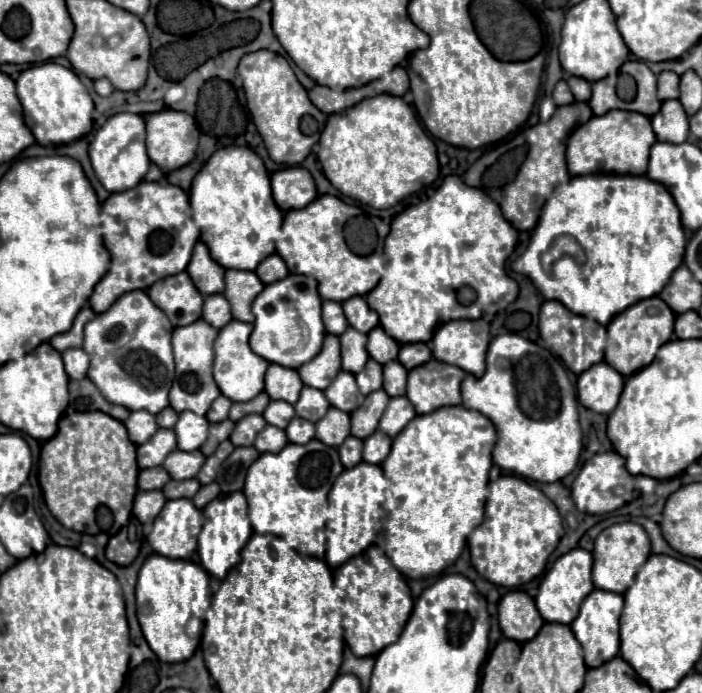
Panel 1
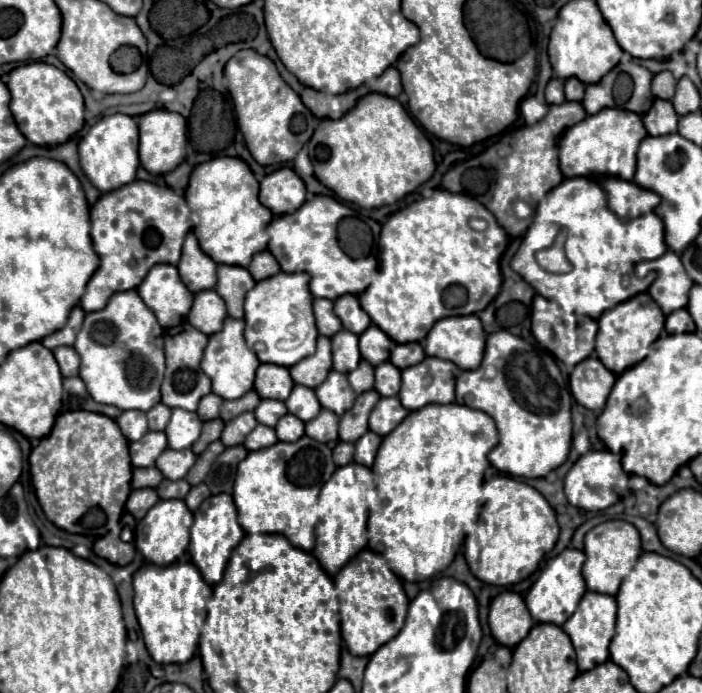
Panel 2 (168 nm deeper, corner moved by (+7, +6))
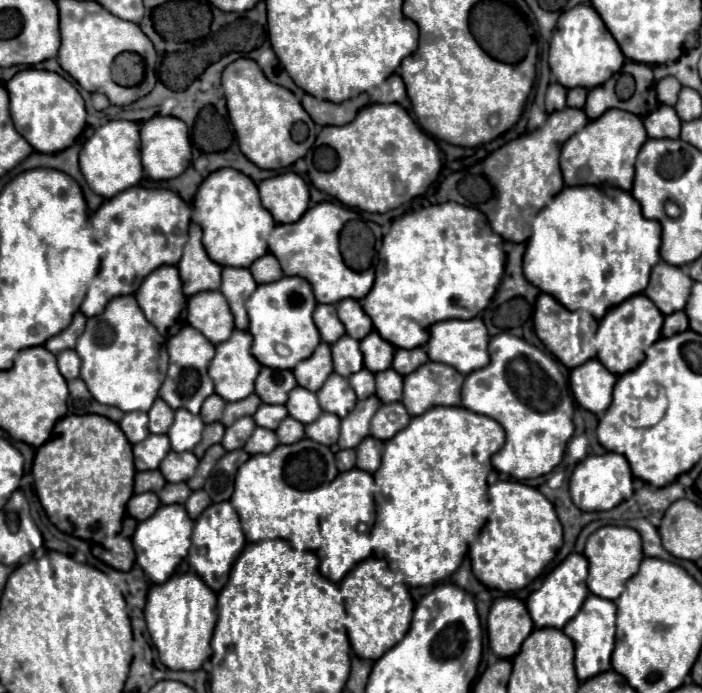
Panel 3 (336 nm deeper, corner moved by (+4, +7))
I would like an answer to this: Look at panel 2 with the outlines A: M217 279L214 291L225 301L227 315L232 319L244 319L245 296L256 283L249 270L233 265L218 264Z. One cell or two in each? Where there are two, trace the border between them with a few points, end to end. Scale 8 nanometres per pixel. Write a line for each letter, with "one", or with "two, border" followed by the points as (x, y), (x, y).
A: one

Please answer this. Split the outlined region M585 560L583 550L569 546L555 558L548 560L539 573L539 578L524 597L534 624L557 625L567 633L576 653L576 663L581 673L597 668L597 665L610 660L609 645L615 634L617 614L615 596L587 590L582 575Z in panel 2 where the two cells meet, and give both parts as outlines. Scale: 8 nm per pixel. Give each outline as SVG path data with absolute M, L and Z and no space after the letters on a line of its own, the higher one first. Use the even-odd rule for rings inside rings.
M571 546L563 550L555 558L548 560L546 566L539 573L539 578L533 583L533 586L524 597L527 610L529 610L534 624L549 623L562 627L565 621L572 617L573 612L579 606L581 598L587 592L582 575L585 560L585 552Z
M588 591L581 598L577 610L573 612L565 624L563 631L569 636L574 653L576 653L576 663L581 673L597 668L597 665L610 660L609 645L615 634L617 603L615 596L602 595Z

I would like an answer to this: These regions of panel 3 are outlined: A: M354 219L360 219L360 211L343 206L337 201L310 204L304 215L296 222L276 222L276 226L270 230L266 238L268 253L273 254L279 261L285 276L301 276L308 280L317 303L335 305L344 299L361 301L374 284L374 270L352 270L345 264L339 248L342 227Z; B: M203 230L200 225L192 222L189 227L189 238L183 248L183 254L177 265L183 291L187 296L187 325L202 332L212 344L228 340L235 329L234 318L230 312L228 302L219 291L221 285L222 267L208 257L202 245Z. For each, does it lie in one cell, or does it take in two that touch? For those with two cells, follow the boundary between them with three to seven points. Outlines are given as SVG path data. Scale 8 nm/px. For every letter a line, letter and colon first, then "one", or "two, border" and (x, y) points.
A: one
B: two, border (218, 290), (202, 290), (187, 297)

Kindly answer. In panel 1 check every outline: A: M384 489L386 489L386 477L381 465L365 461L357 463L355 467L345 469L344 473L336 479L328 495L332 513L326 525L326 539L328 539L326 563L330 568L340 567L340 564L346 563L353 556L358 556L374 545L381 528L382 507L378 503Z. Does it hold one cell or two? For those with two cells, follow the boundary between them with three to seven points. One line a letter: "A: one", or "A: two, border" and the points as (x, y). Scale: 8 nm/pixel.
A: one

